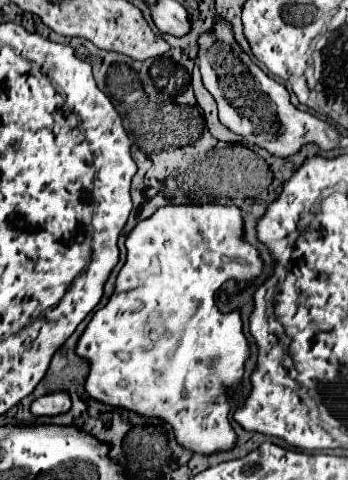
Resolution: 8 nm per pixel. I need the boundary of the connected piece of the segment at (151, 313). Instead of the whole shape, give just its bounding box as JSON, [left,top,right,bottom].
[76,205,262,455]

